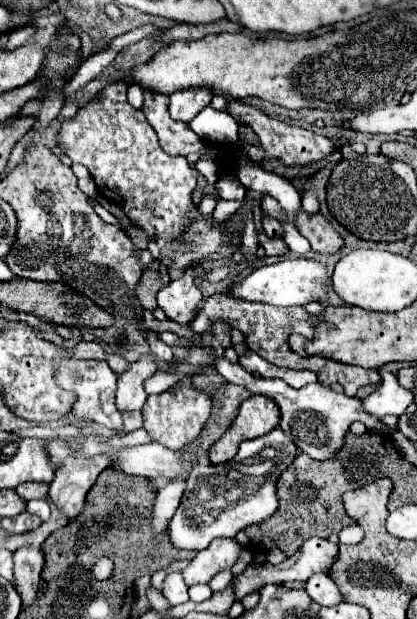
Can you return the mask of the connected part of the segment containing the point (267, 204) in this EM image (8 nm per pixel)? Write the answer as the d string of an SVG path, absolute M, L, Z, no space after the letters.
M264 194L264 198L262 198L262 214L270 216L270 218L276 218L276 220L286 220L280 204L268 194Z

